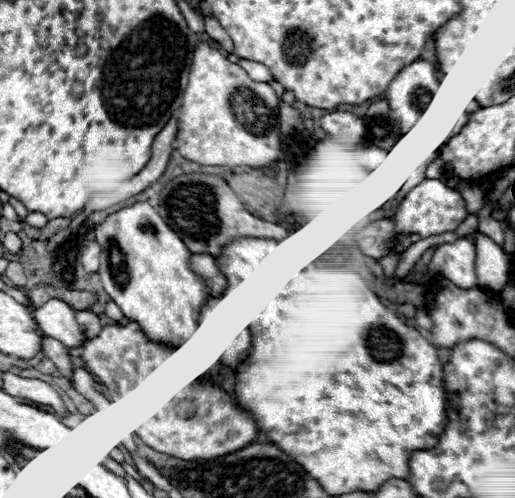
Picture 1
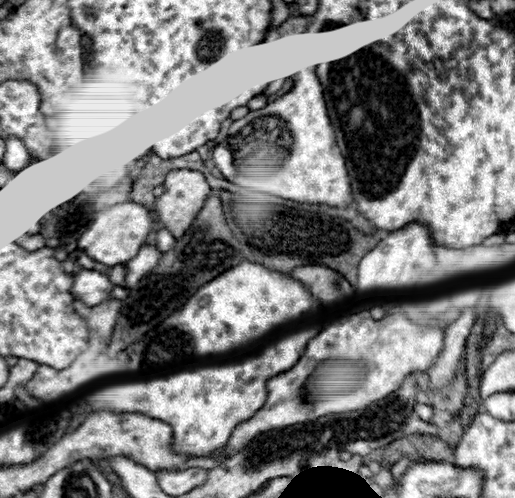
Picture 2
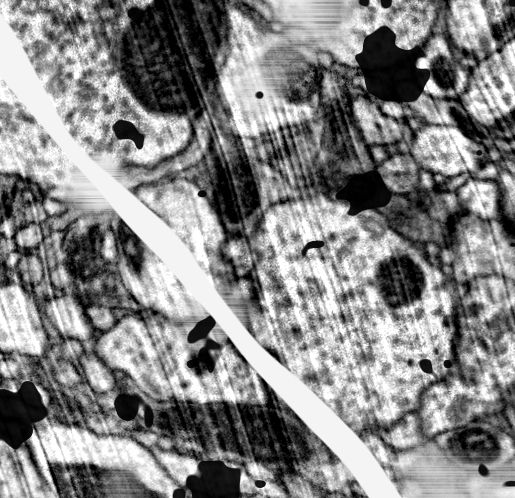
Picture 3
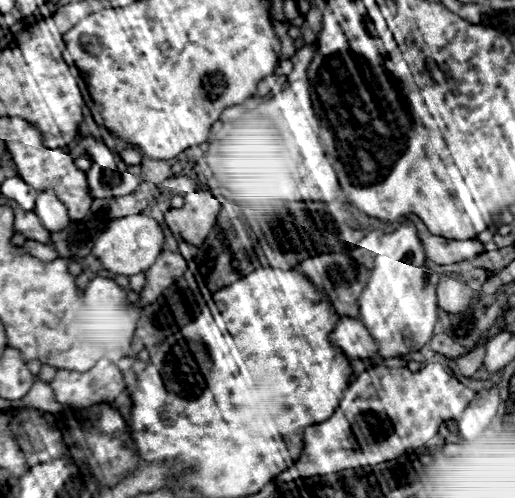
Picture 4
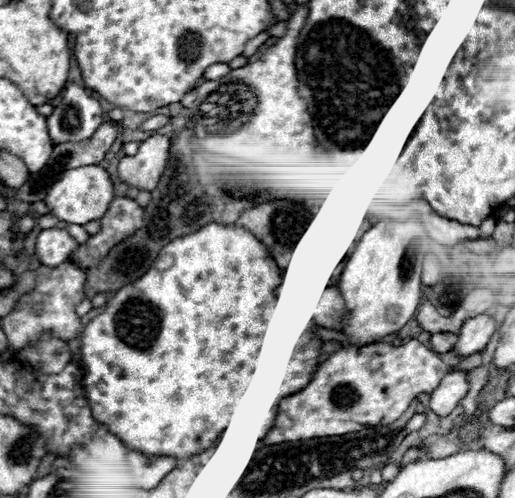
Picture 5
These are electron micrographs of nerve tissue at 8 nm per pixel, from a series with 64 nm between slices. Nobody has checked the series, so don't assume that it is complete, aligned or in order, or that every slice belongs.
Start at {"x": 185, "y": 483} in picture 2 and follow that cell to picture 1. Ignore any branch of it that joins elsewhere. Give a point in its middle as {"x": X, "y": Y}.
{"x": 397, "y": 495}

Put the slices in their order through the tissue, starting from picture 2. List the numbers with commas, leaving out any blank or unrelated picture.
2, 4, 5, 3, 1

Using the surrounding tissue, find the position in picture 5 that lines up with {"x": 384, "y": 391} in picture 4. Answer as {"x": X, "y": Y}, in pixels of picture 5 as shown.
{"x": 362, "y": 365}

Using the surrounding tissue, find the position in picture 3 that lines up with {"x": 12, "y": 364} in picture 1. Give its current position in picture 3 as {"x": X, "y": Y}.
{"x": 34, "y": 371}

